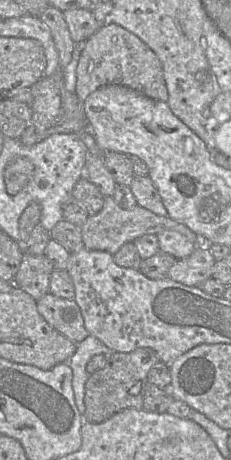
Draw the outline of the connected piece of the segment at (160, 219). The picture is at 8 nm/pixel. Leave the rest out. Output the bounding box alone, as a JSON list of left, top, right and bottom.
[82,197,207,255]

